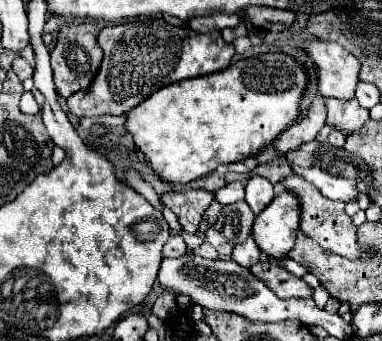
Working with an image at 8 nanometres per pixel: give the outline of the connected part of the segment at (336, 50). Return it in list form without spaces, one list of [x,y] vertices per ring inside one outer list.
[[[313,41],[303,43],[303,51],[319,67],[319,91],[323,97],[335,99],[353,99],[355,87],[359,83],[361,63],[347,49],[337,43]]]

